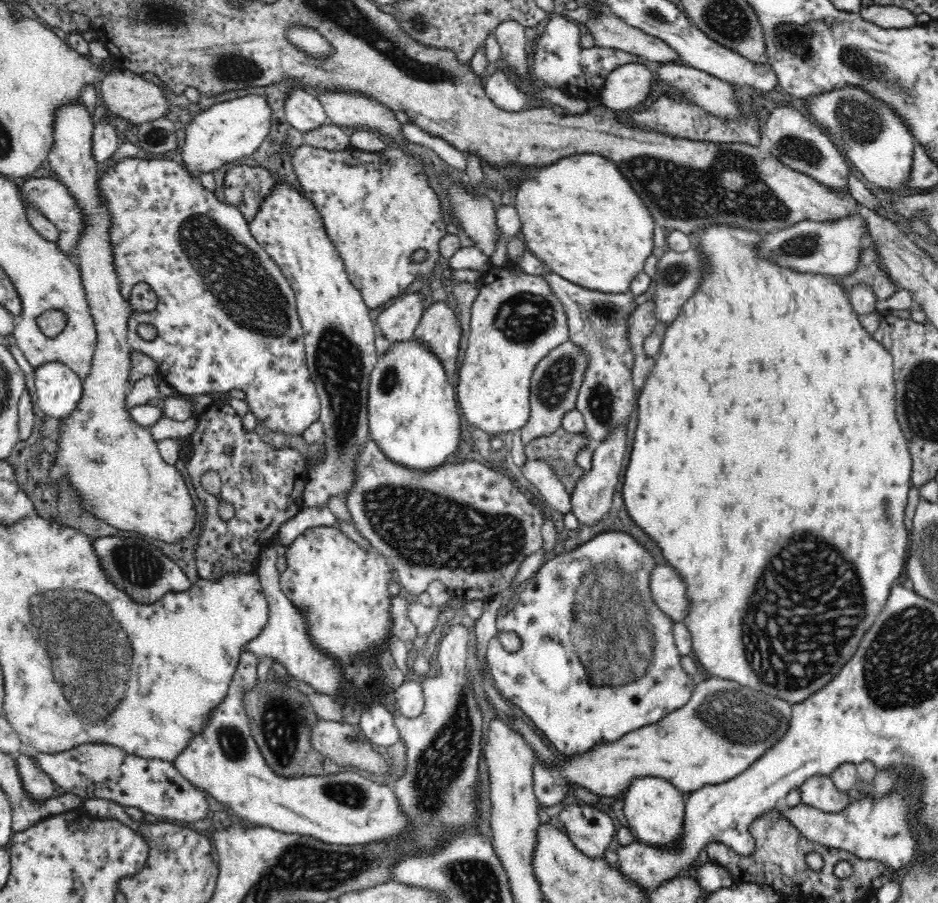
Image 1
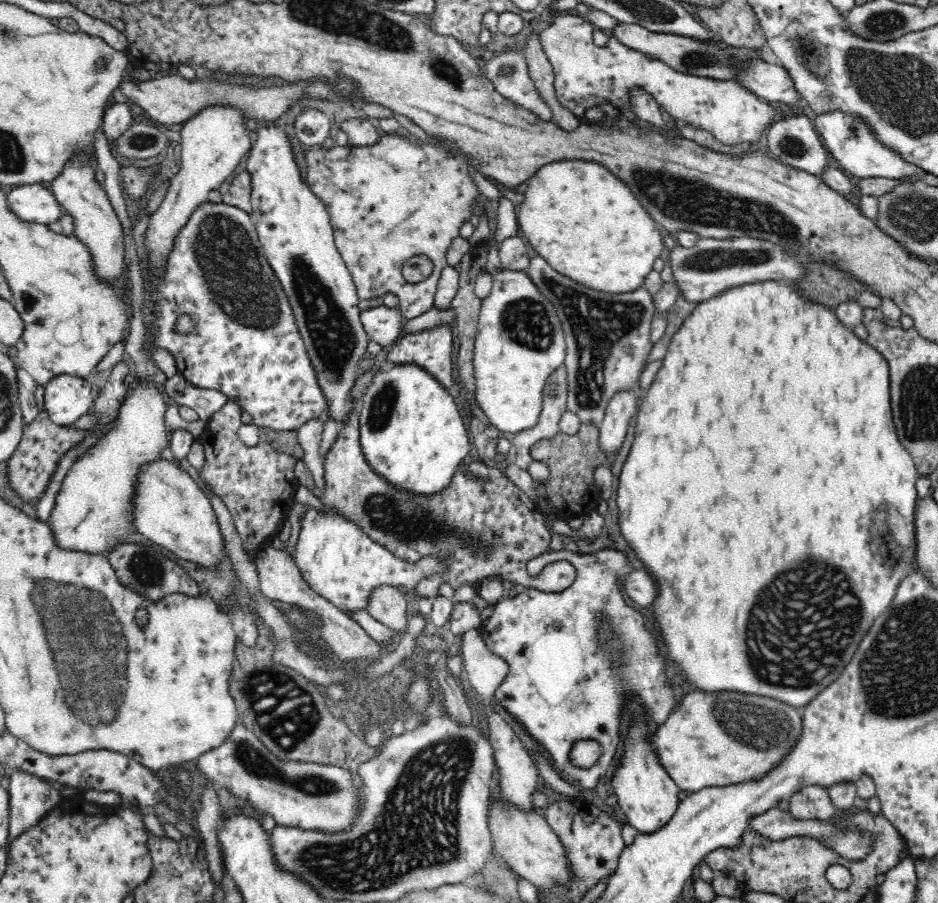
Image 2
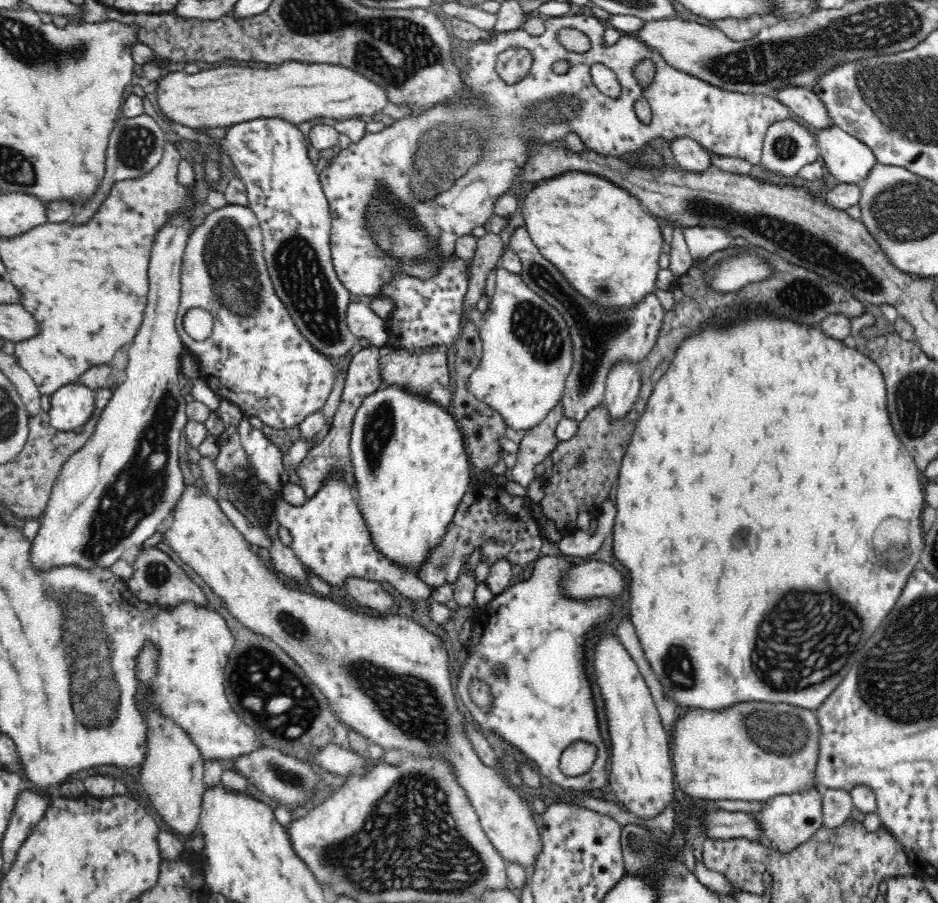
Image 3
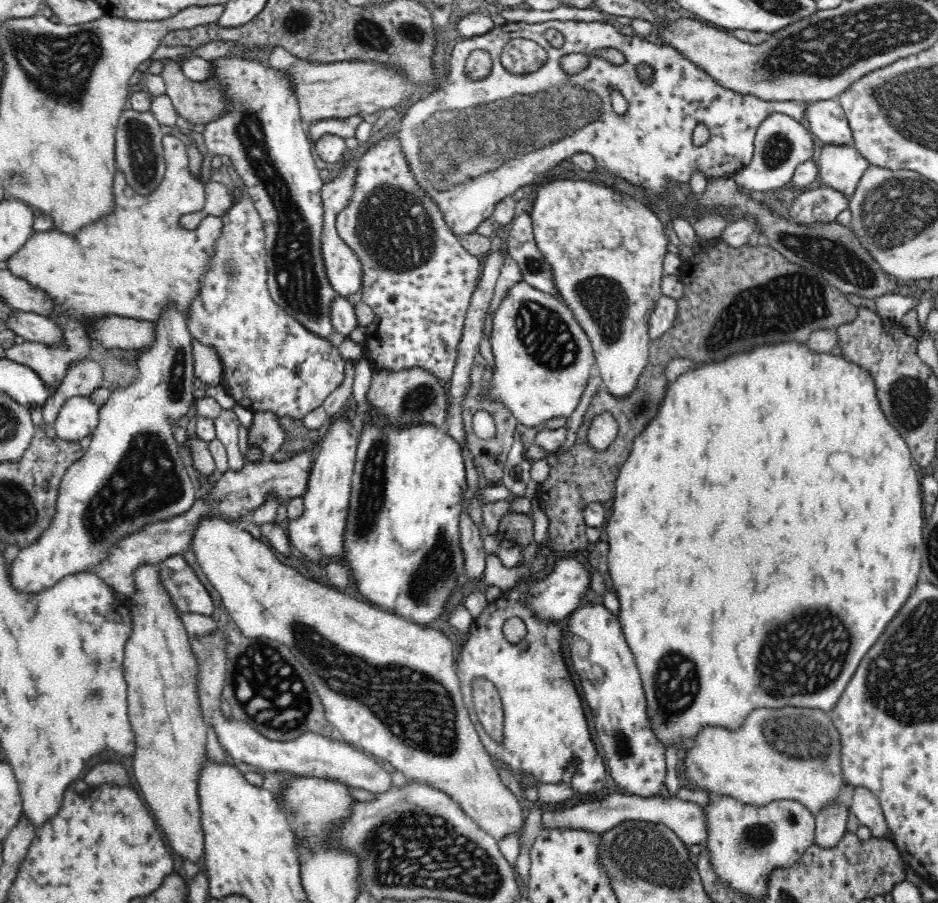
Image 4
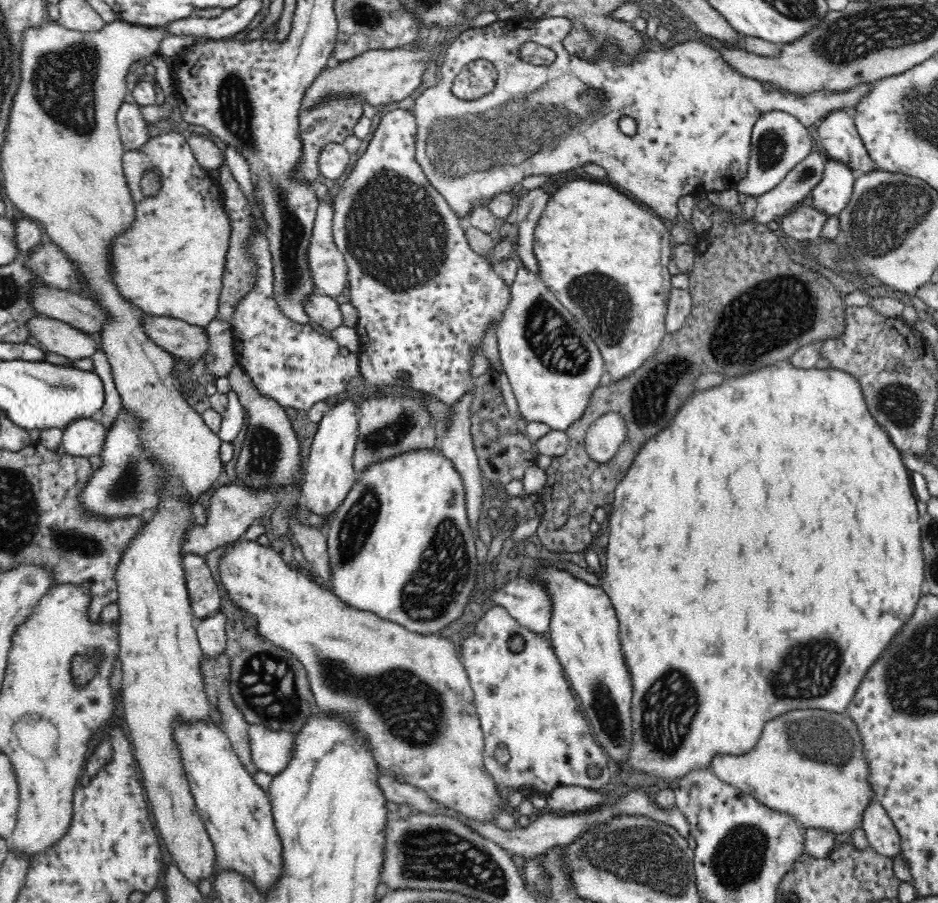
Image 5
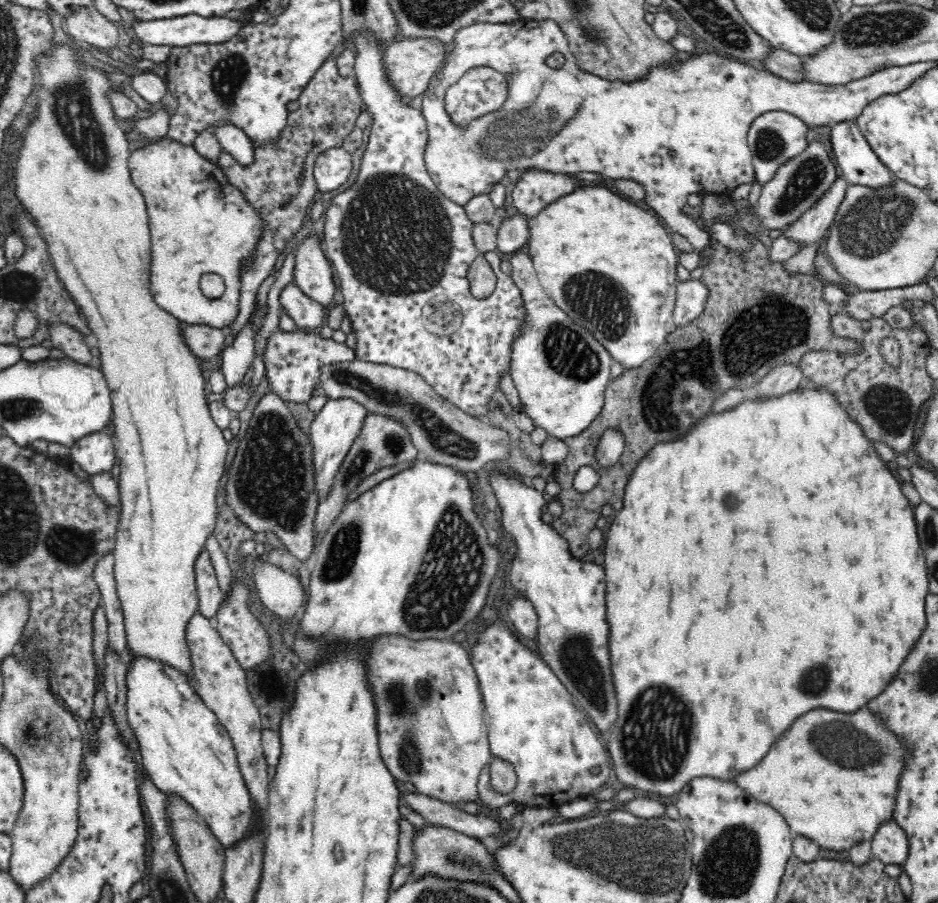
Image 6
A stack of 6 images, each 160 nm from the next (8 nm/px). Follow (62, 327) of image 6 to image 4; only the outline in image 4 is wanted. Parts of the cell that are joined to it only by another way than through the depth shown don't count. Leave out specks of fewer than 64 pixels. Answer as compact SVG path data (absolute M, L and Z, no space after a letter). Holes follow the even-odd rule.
M14 310L5 321L5 326L25 341L54 346L63 340L63 333L52 319L36 314Z

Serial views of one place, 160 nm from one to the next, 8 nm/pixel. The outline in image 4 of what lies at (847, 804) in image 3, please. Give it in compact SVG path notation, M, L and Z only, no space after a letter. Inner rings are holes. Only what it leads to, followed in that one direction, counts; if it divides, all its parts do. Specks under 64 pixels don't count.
M836 801L824 806L824 809L815 815L816 840L822 848L832 848L843 840L847 832L849 807Z

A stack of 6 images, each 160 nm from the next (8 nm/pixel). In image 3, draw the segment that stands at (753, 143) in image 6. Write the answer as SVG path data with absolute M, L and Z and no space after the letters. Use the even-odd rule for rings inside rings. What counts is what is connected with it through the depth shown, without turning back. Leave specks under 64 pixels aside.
M787 119L768 127L763 140L762 166L782 176L794 176L807 164L820 160L815 134Z

